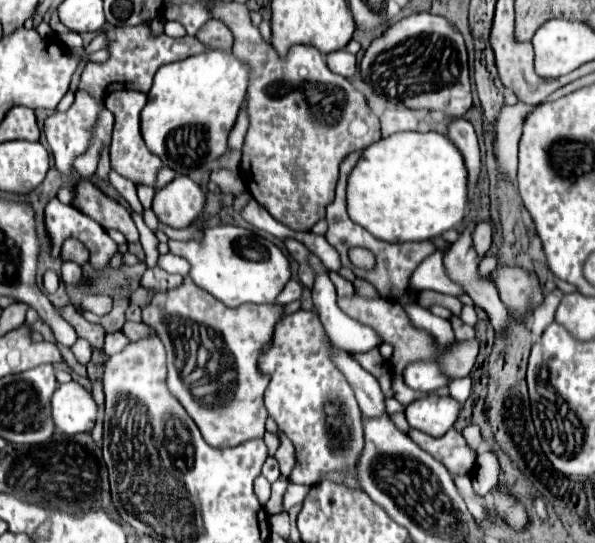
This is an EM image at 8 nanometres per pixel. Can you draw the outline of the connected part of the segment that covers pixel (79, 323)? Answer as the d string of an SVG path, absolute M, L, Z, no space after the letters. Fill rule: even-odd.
M66 306L66 308L62 310L62 316L76 328L78 336L86 338L86 340L104 356L104 360L108 358L106 352L104 352L104 330L102 330L102 326L90 324L88 320L84 320L80 314L76 314L74 306Z

